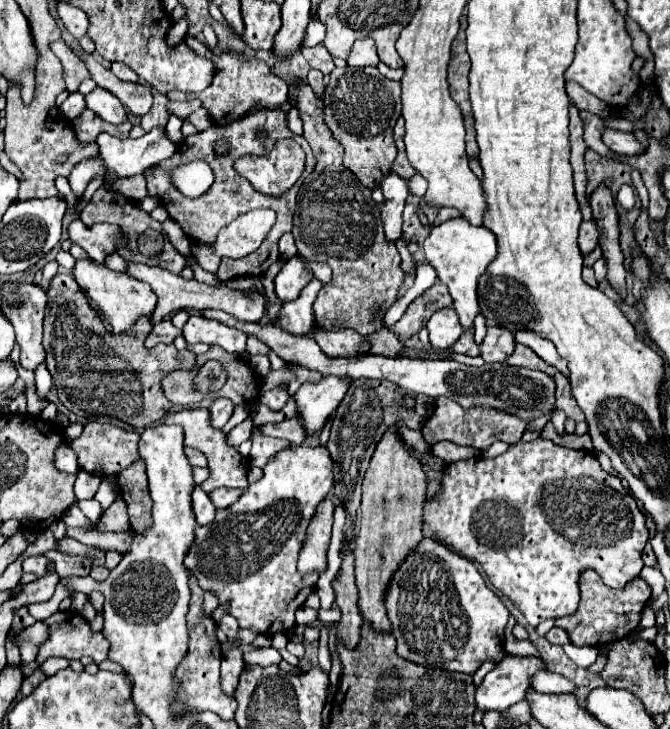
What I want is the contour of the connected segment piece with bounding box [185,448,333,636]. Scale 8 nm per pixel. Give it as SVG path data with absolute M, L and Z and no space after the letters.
M287 448L271 458L263 472L263 478L249 484L231 508L217 510L211 524L195 528L195 540L185 556L185 568L197 578L197 584L205 592L213 592L219 598L219 604L229 606L229 614L237 618L239 628L273 636L279 632L287 634L295 628L295 612L315 590L319 576L315 576L315 572L311 572L311 576L303 576L297 570L297 558L317 504L333 488L333 462L327 448Z

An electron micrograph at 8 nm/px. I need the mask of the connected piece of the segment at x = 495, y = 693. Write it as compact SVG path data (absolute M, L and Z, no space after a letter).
M507 656L499 666L495 666L481 686L475 690L475 706L481 712L503 712L509 706L523 700L529 690L529 676L545 666L539 658Z

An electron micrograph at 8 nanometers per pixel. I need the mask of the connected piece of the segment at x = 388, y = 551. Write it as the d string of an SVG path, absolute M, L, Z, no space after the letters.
M391 426L379 440L365 480L361 500L361 524L355 540L355 584L359 590L359 614L373 630L391 632L391 622L385 610L385 594L395 574L395 568L417 548L421 536L421 514L427 490L427 476L421 470L419 458L399 438L397 426Z

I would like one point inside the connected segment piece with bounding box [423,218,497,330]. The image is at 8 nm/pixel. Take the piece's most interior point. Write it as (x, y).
(459, 252)

